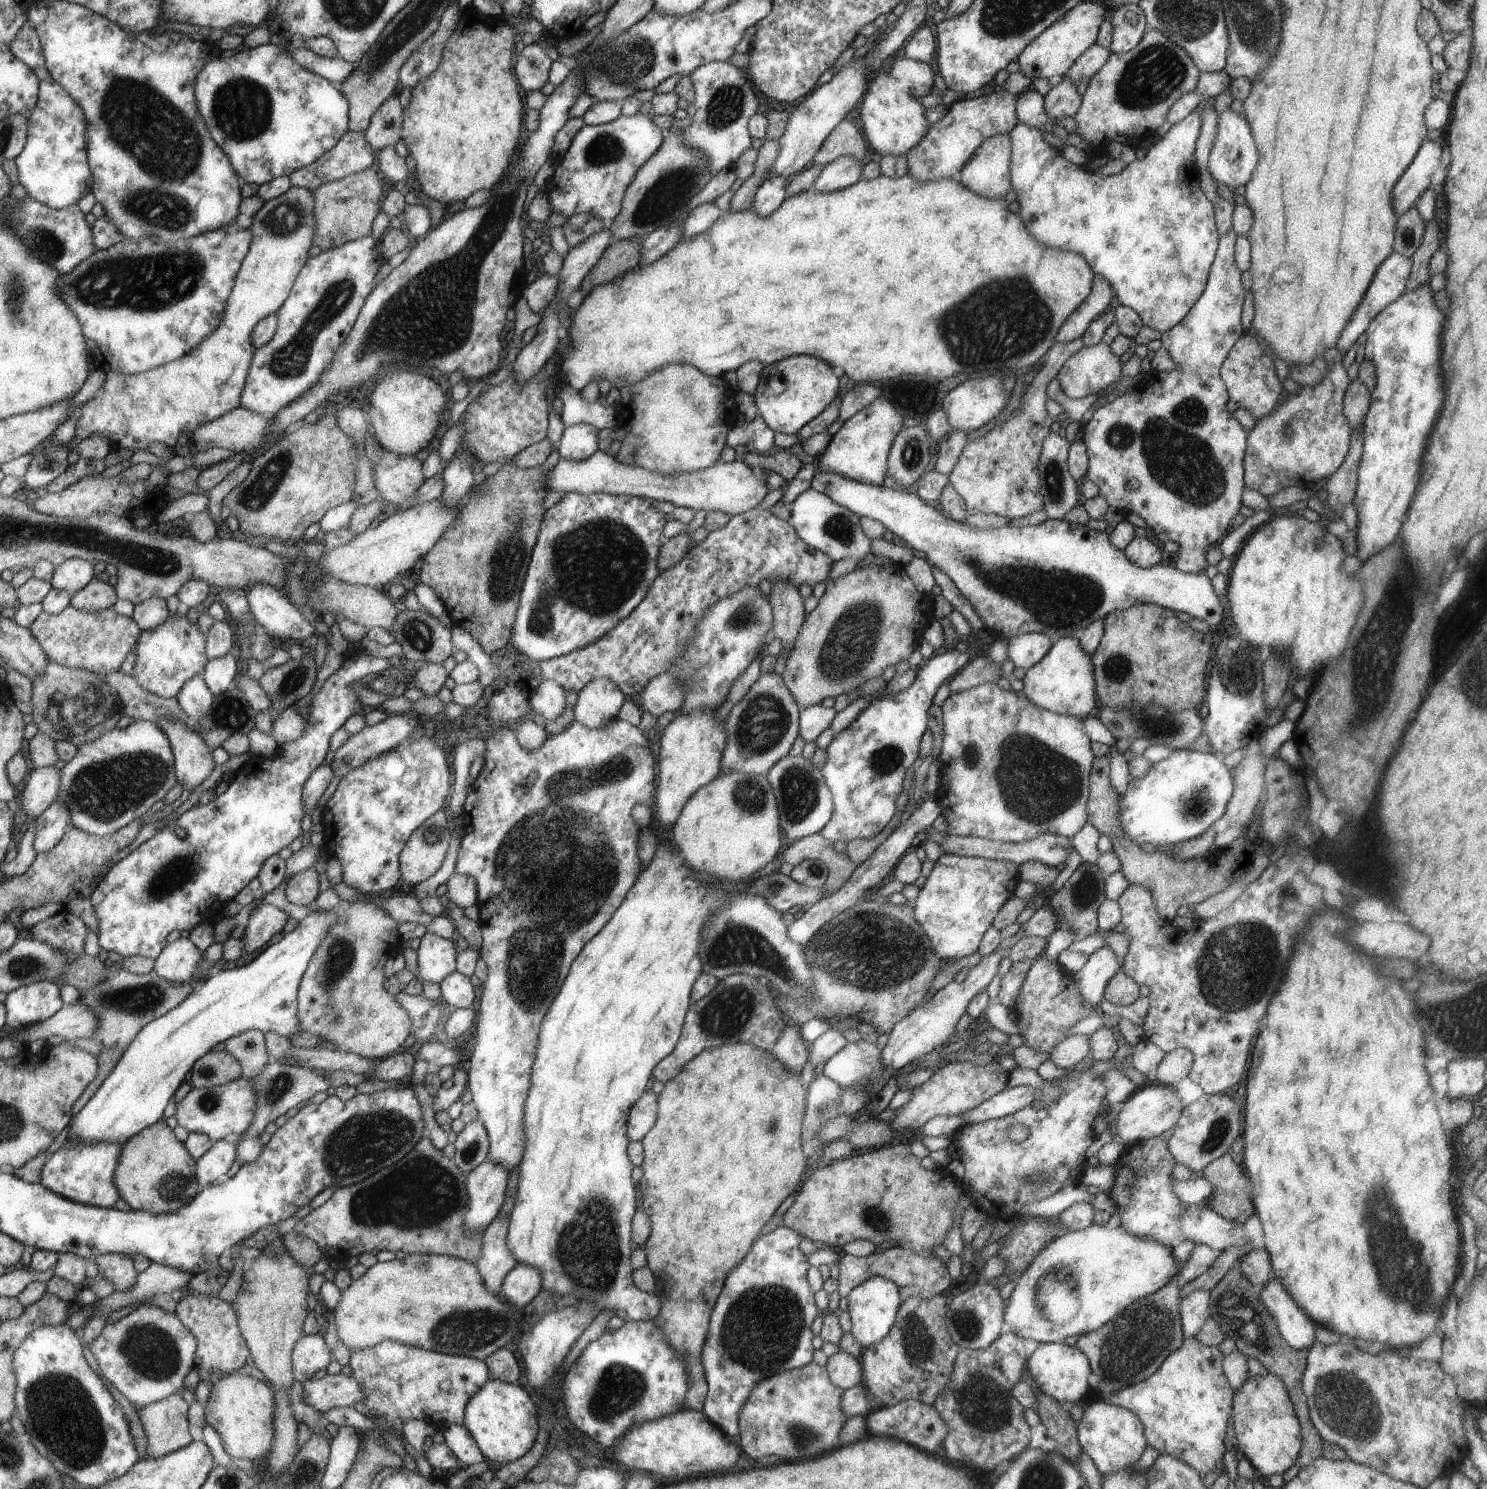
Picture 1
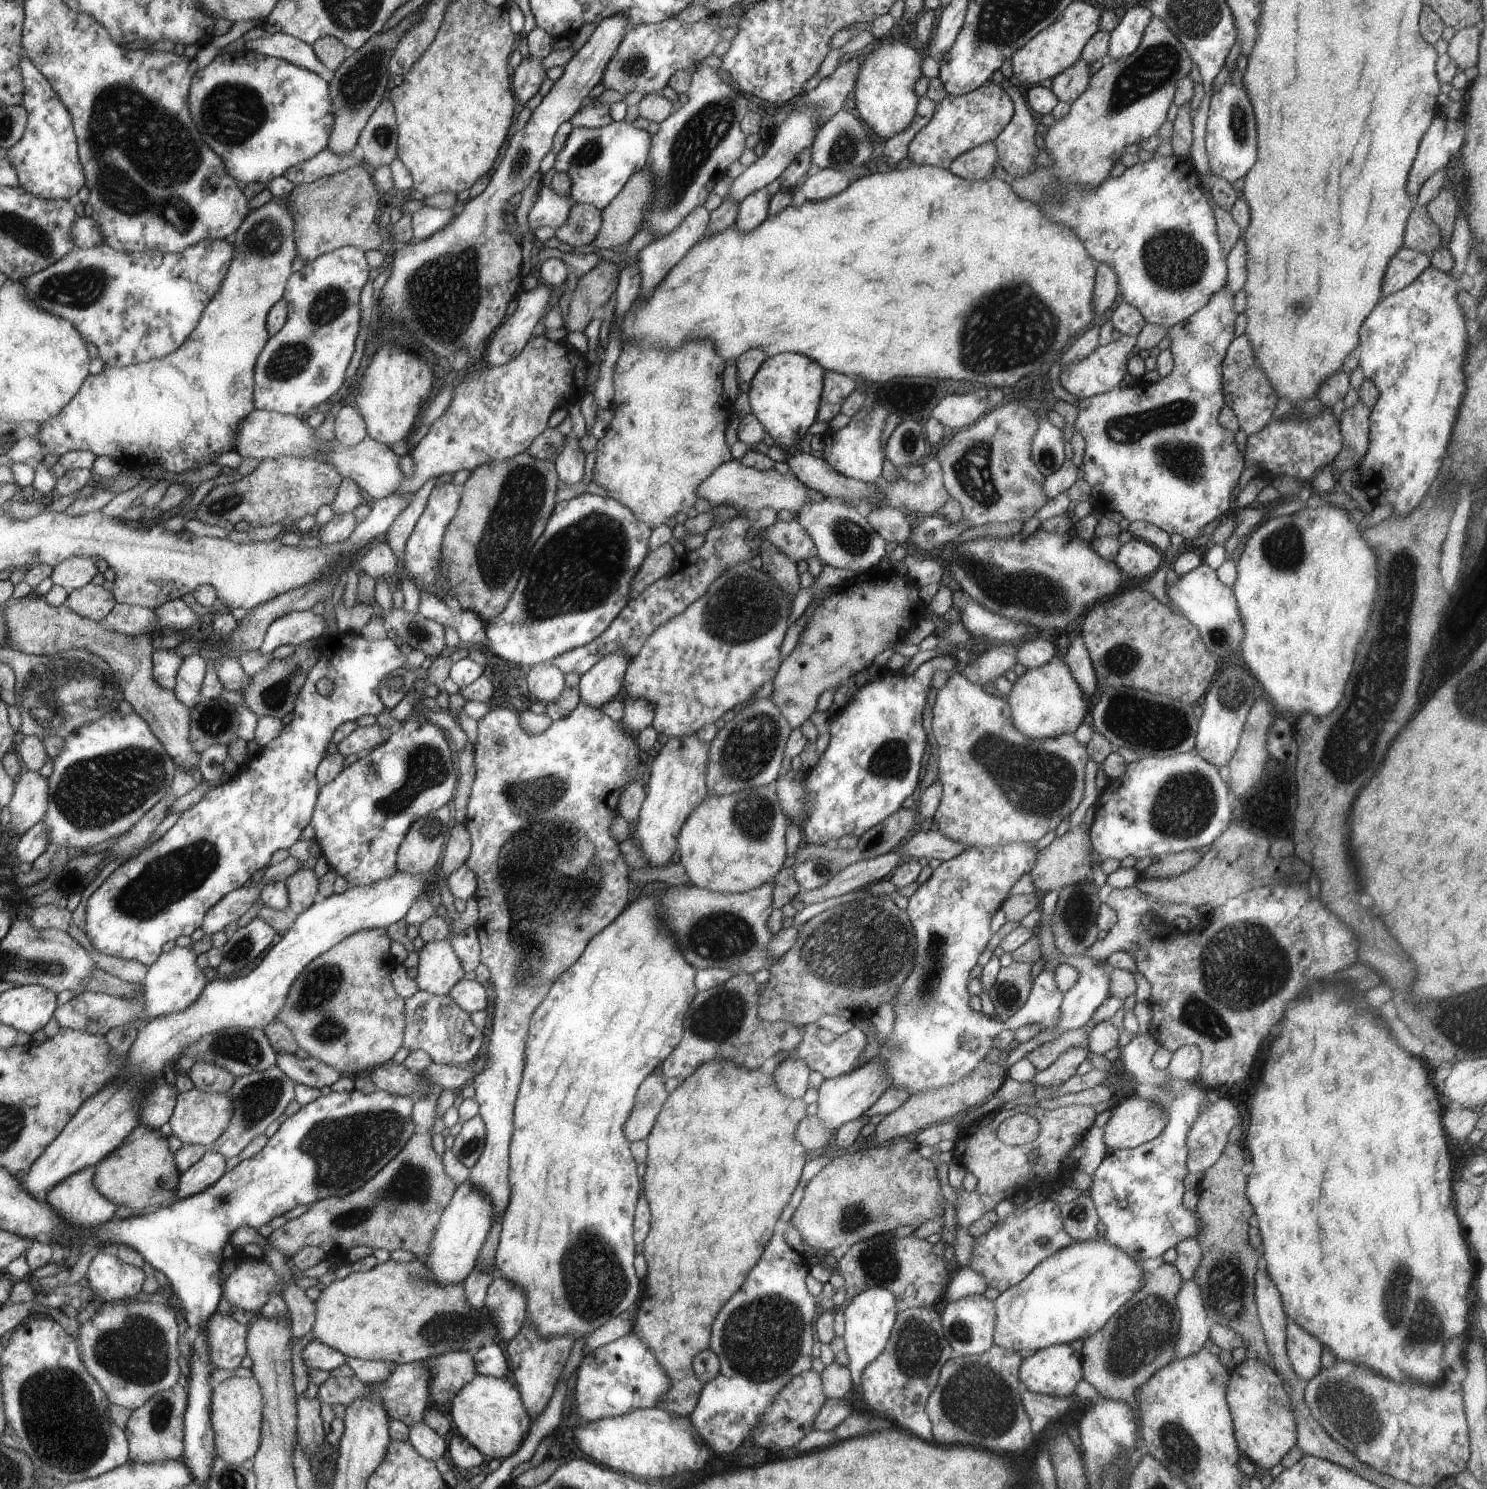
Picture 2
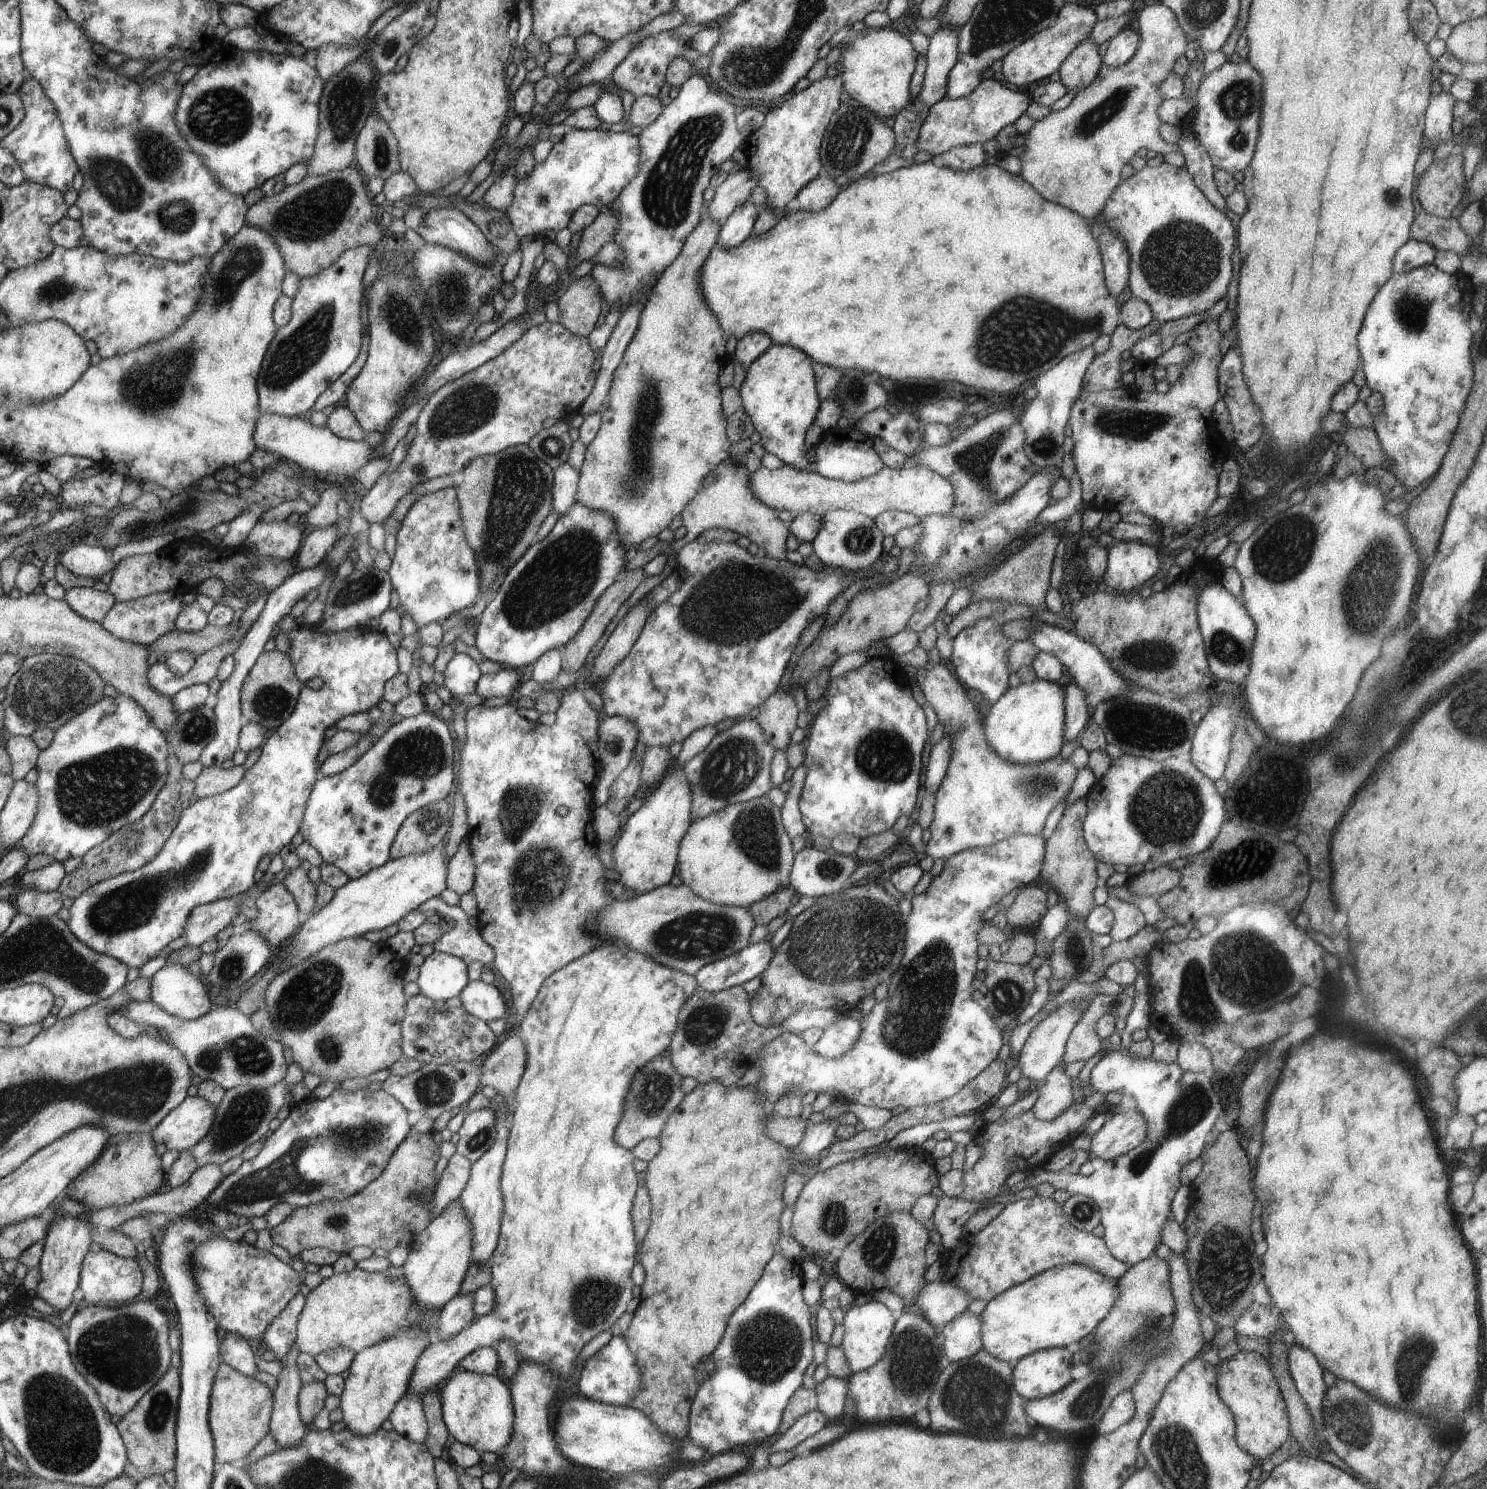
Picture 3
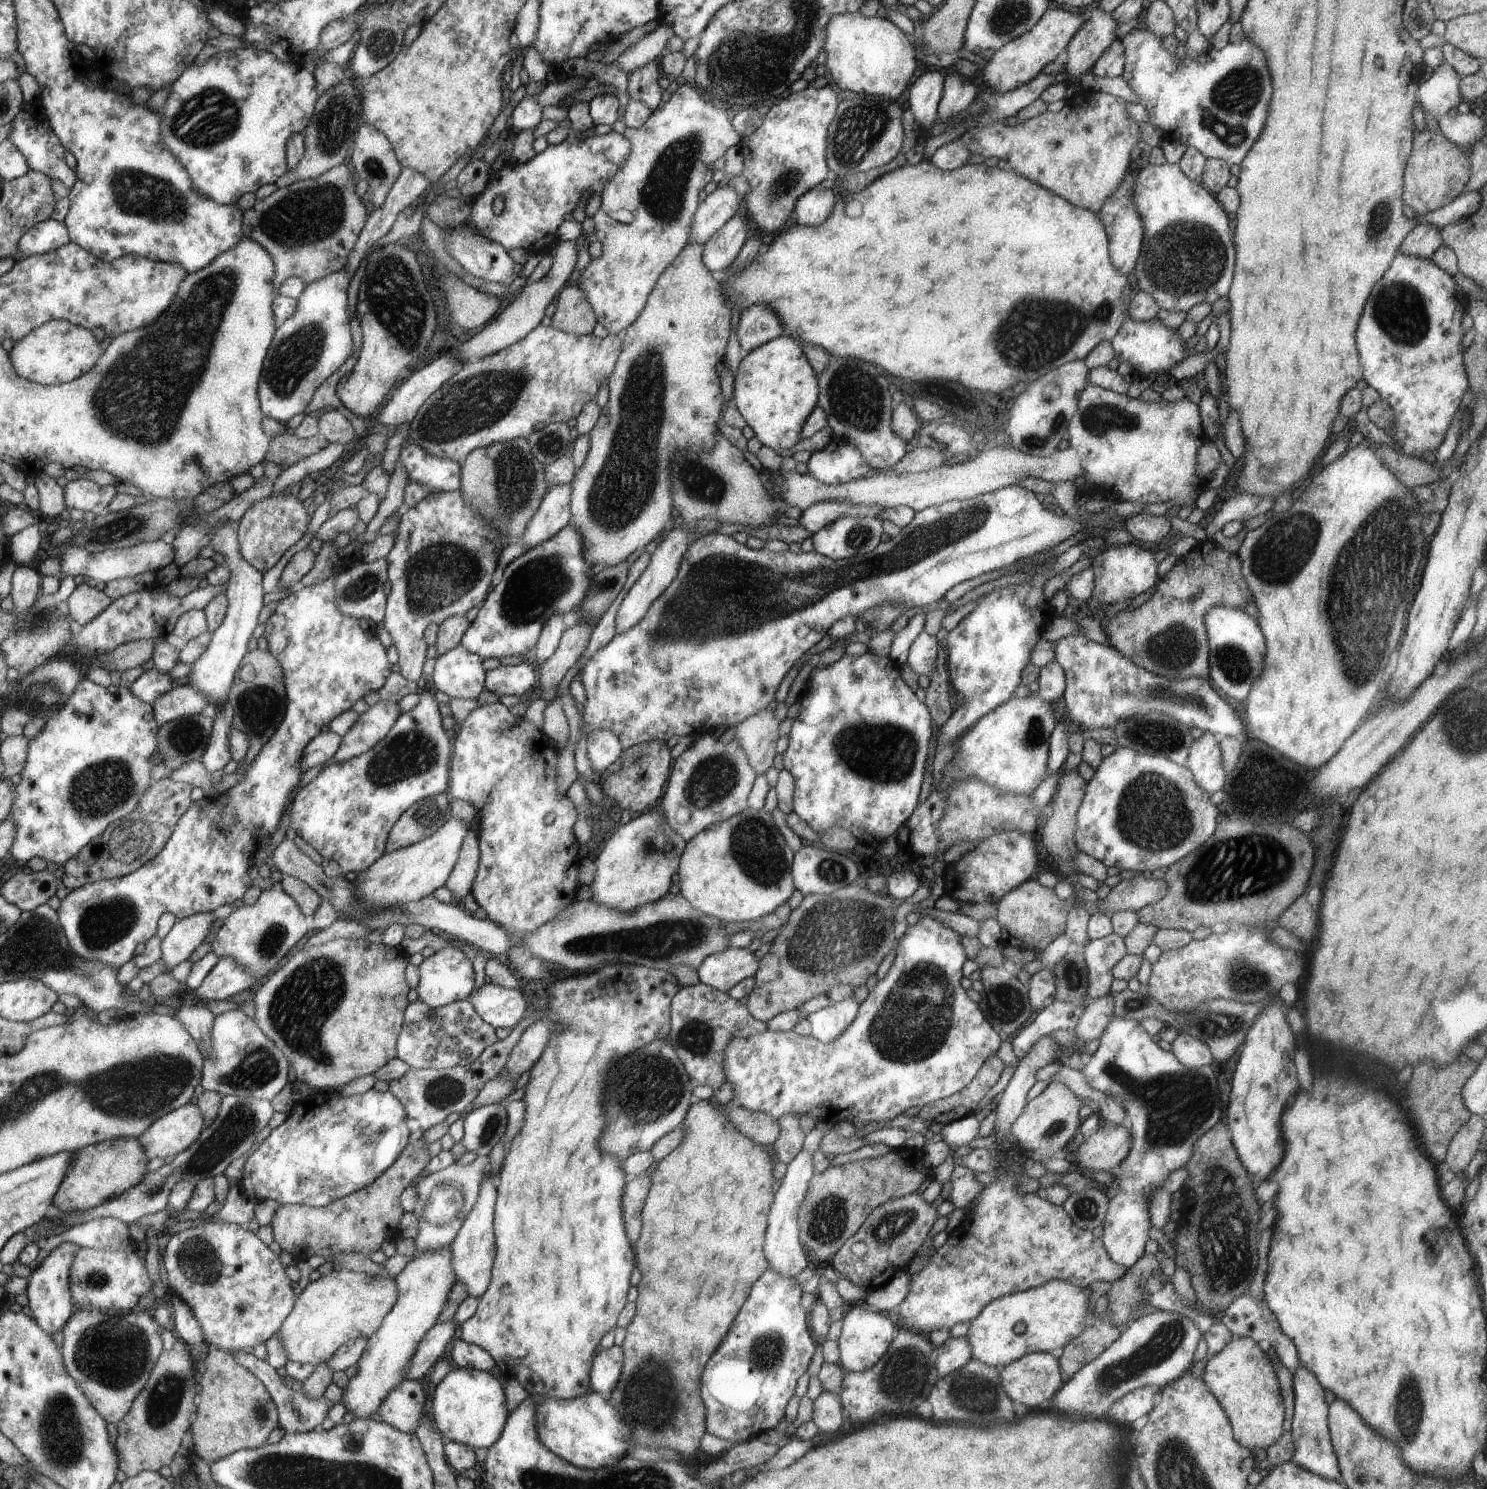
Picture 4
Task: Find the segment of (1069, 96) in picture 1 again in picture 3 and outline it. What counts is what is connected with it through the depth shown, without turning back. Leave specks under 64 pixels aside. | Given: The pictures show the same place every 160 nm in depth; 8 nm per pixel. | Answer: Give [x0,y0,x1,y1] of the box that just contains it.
[1058,38,1103,90]

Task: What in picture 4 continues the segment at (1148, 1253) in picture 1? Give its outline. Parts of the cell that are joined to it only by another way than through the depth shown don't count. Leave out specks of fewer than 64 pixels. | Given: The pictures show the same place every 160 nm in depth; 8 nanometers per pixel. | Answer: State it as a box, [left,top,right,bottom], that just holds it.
[966,1279,1091,1372]

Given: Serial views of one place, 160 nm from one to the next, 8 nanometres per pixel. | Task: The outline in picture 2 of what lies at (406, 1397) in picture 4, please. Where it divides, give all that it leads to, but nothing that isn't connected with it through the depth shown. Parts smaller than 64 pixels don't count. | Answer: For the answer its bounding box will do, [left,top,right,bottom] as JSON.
[409,1422,446,1462]

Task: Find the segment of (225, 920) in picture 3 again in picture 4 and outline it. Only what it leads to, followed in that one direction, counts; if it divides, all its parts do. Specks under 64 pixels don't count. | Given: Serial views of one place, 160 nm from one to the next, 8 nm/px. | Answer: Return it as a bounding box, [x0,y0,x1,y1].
[161,911,215,973]

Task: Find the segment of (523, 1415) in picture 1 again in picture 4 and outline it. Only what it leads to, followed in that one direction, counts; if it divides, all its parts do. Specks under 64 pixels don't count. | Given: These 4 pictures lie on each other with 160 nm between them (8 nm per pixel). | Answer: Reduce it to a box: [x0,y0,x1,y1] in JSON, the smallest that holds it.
[432,1367,508,1448]

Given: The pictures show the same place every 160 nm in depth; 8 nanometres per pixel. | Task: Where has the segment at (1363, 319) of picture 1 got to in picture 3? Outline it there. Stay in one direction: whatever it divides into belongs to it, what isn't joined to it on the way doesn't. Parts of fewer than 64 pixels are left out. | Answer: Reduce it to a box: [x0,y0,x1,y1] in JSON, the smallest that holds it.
[1393,239,1437,274]

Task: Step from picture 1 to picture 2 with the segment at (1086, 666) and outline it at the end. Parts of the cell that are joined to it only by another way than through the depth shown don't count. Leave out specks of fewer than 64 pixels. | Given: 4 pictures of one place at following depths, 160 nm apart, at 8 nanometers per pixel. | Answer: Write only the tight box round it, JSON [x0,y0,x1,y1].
[1006,653,1090,740]

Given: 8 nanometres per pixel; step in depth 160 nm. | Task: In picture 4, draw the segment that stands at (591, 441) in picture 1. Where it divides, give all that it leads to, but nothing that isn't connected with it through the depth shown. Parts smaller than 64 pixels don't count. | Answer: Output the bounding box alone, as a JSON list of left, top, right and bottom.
[521,483,571,550]

